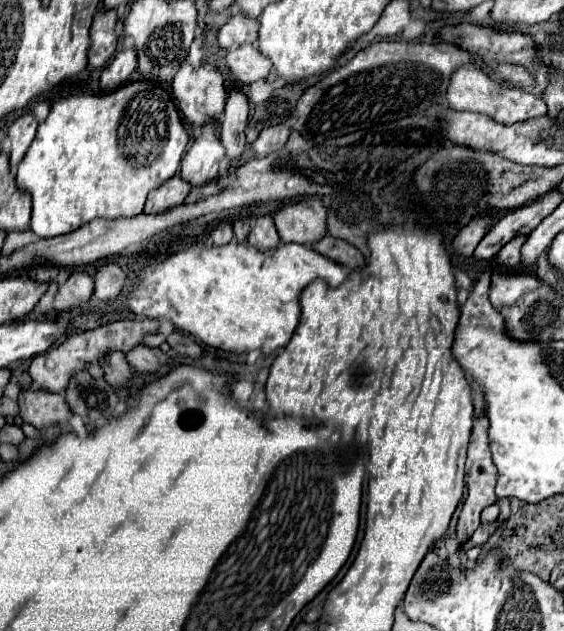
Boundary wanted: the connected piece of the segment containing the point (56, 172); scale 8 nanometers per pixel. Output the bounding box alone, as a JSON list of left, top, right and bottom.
[16,80,188,238]

